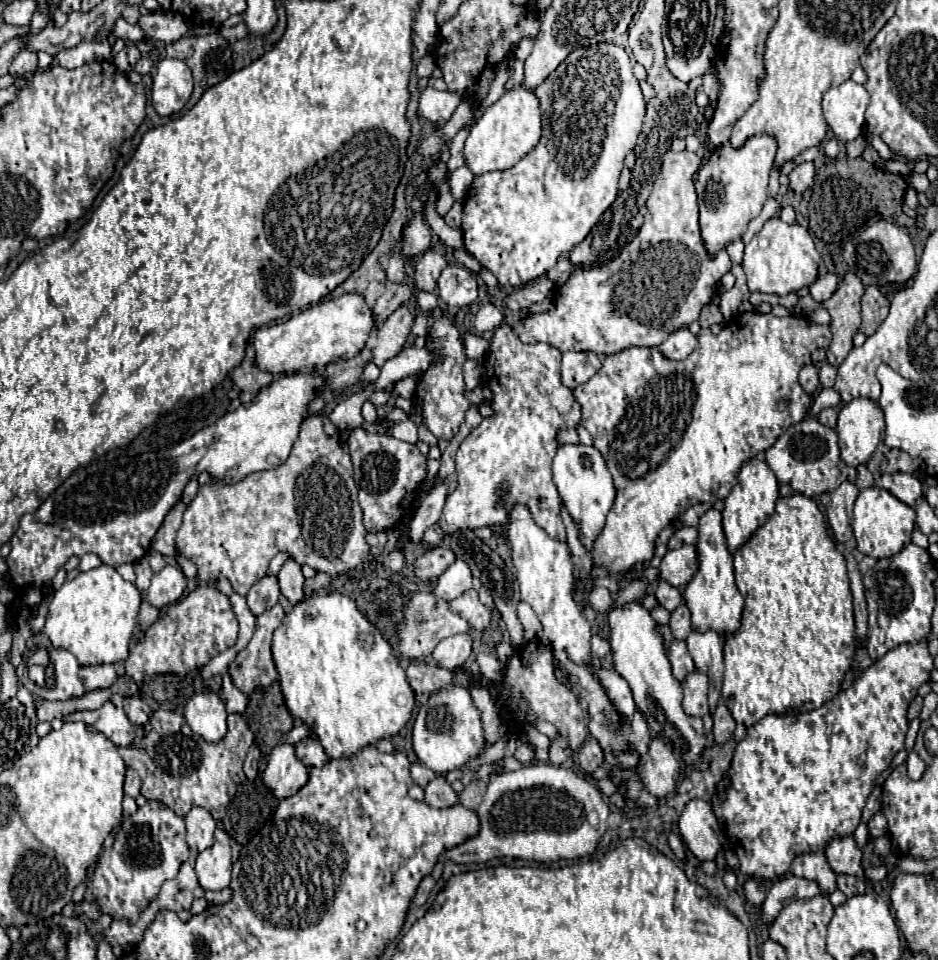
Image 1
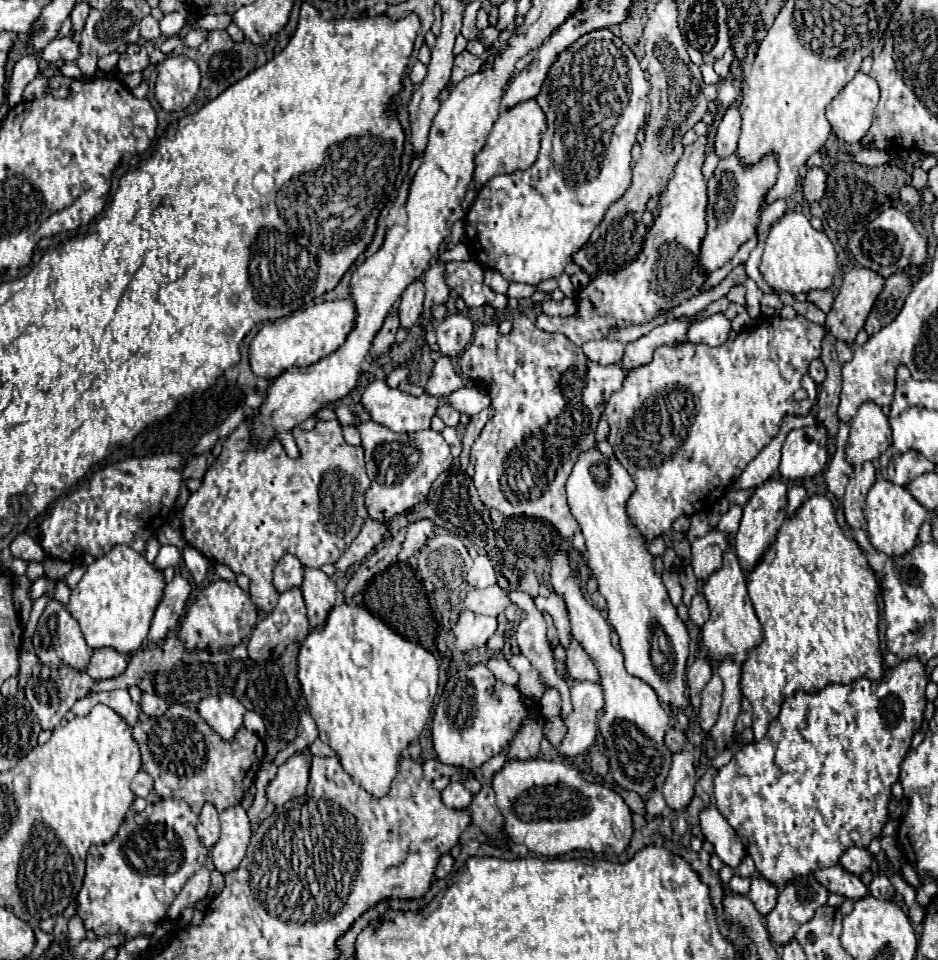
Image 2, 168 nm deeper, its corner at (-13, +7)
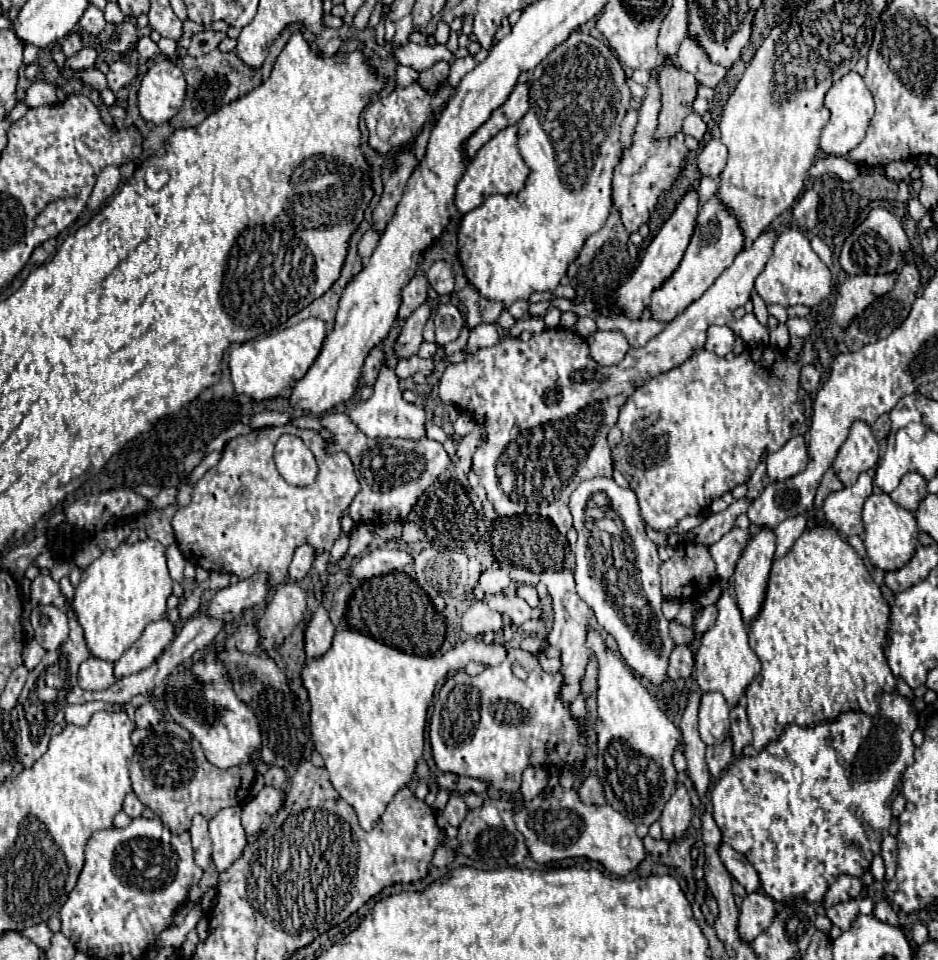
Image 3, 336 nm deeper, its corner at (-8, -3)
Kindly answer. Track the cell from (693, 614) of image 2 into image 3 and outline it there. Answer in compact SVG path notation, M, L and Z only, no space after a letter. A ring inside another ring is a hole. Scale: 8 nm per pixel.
M706 606L706 608L698 614L698 618L696 618L696 622L694 622L694 632L706 632L710 626L714 626L716 616L718 616L716 606Z

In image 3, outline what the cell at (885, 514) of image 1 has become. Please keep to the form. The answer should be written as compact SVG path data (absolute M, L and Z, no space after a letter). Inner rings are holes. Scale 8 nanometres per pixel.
M872 494L862 510L862 520L866 528L866 554L874 566L878 566L884 572L898 570L910 562L916 546L918 546L918 524L916 516L902 506L894 504L888 494Z

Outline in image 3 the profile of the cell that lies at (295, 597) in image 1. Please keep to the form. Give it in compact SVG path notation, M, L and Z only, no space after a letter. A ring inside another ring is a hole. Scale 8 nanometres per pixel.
M316 590L308 592L308 608L312 610L312 614L306 628L306 658L320 658L322 654L326 654L326 650L330 650L336 628L332 626Z

